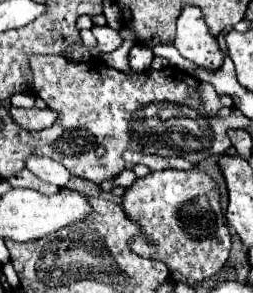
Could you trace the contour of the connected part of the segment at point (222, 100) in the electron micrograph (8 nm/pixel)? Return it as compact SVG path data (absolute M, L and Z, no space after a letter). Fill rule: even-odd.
M199 83L199 89L197 91L201 93L201 103L205 105L205 111L207 113L217 113L219 109L233 105L233 99L229 95L215 93L213 85L209 85L209 83Z

